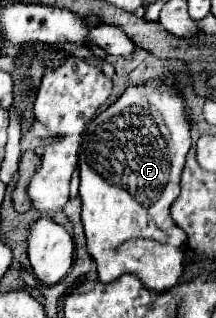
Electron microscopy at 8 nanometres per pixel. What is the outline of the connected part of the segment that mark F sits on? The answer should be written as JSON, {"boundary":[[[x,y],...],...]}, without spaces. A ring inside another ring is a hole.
{"boundary":[[[169,76],[165,80],[161,80],[161,84],[151,86],[151,84],[139,84],[139,86],[131,86],[125,90],[125,94],[111,104],[107,110],[99,112],[85,130],[83,142],[81,142],[81,152],[79,152],[79,170],[81,170],[81,186],[79,186],[79,196],[81,196],[81,222],[85,228],[85,236],[87,236],[87,252],[93,256],[95,264],[97,264],[97,272],[99,272],[99,280],[101,282],[113,282],[117,280],[121,274],[137,274],[141,278],[141,282],[145,284],[145,288],[157,290],[157,292],[165,292],[169,288],[173,288],[173,284],[177,284],[181,272],[183,272],[183,242],[187,240],[185,232],[181,228],[177,228],[177,224],[173,222],[169,208],[175,202],[175,198],[179,196],[179,180],[181,180],[181,170],[185,166],[185,156],[191,148],[191,124],[185,116],[185,100],[179,96],[179,92],[175,90],[175,78]]]}

